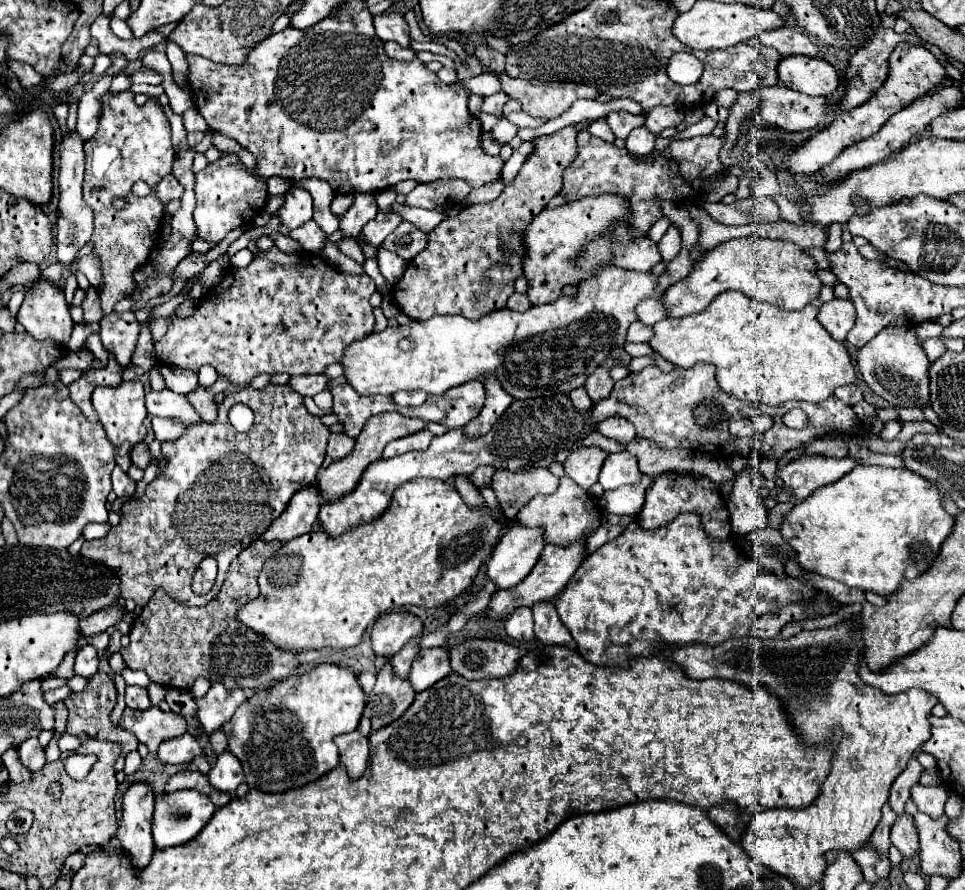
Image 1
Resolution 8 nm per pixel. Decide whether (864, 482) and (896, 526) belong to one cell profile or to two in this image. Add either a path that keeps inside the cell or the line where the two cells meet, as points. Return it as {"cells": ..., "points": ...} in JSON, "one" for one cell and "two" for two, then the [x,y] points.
{"cells":"one","points":[[885,514],[897,520]]}

